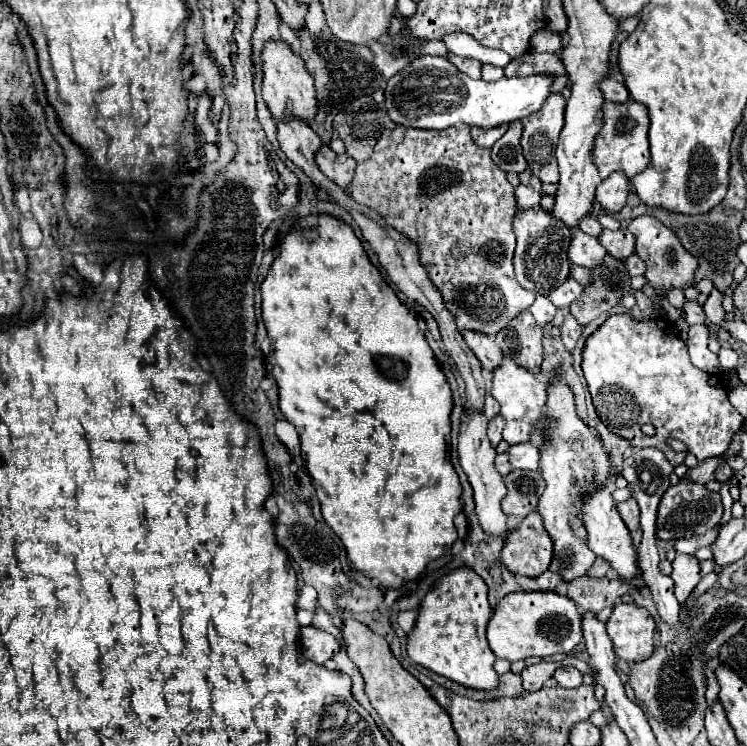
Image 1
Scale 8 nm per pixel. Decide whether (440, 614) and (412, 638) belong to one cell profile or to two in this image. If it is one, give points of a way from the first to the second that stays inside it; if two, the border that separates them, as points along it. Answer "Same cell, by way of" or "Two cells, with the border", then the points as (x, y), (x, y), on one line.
Same cell, by way of (425, 626)

